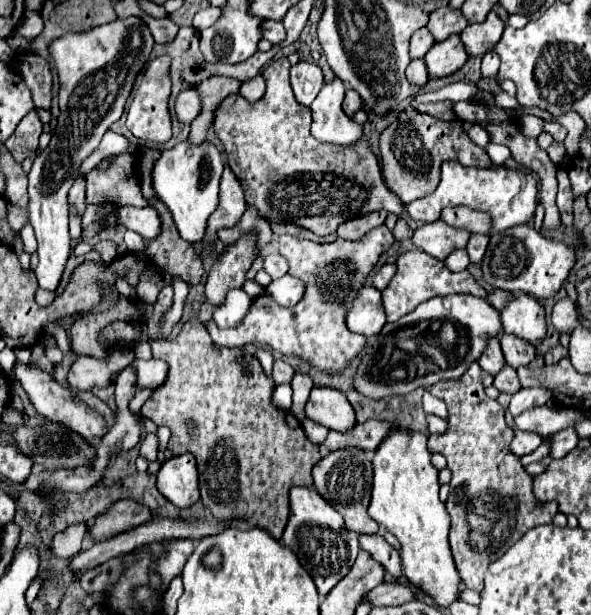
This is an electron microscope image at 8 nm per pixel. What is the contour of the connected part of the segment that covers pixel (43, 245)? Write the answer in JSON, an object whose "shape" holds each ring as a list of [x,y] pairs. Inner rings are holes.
{"shape":[[[130,16],[130,18],[124,18],[124,20],[118,18],[110,24],[94,28],[90,32],[64,34],[62,38],[54,40],[50,44],[50,52],[52,52],[52,58],[56,62],[58,78],[60,78],[60,94],[58,94],[60,100],[58,102],[60,102],[62,114],[58,118],[58,126],[52,134],[50,146],[40,156],[36,156],[34,166],[28,174],[28,180],[30,180],[30,184],[28,184],[28,198],[30,198],[28,210],[30,210],[30,224],[32,224],[36,238],[38,238],[38,258],[40,258],[40,264],[36,268],[36,280],[38,280],[38,286],[44,288],[44,290],[56,292],[60,278],[62,278],[62,272],[64,272],[64,266],[66,266],[66,260],[70,256],[68,198],[66,198],[68,190],[74,184],[74,178],[78,176],[80,164],[94,152],[94,148],[100,144],[100,140],[102,140],[104,132],[110,128],[110,124],[116,122],[122,116],[126,98],[130,96],[132,84],[134,84],[138,72],[142,70],[142,66],[146,64],[152,46],[154,46],[154,40],[152,40],[148,26],[136,16]]]}

